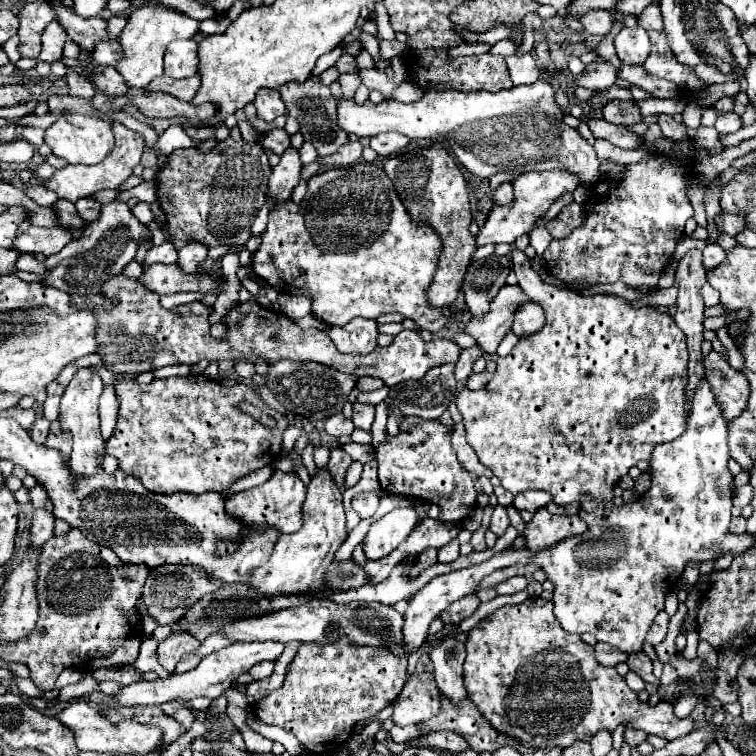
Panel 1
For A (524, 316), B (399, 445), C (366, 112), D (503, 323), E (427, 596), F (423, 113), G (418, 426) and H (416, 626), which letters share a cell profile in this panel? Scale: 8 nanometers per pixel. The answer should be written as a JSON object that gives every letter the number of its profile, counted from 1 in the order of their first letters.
{"A":1,"B":2,"C":3,"D":4,"E":5,"F":3,"G":2,"H":5}

